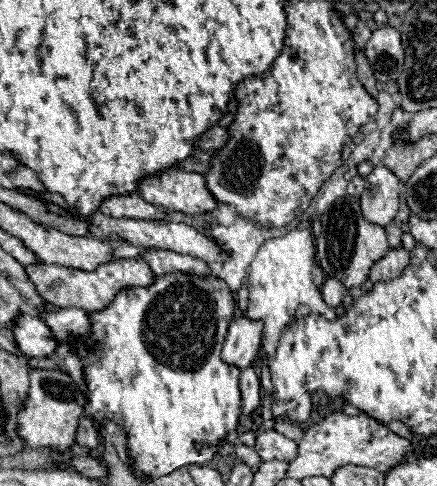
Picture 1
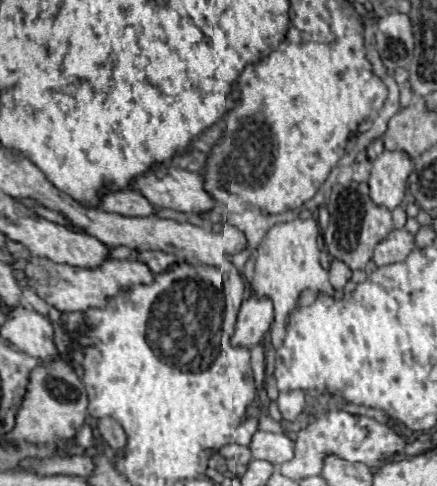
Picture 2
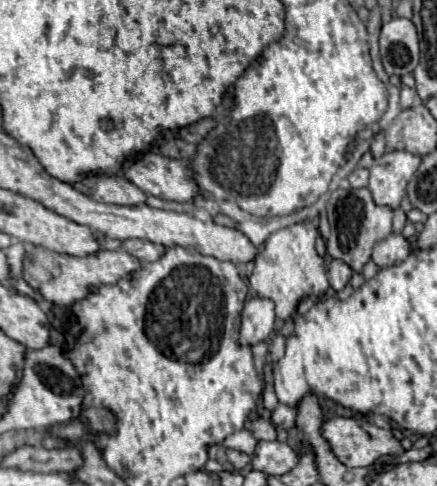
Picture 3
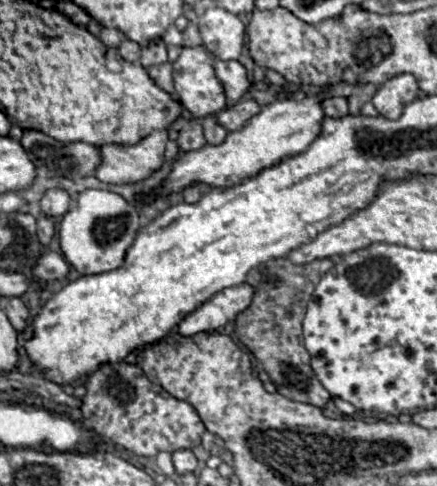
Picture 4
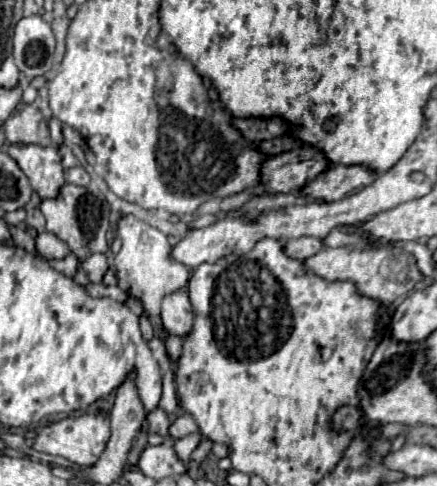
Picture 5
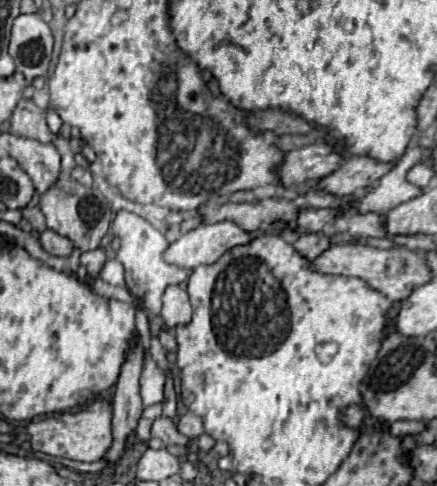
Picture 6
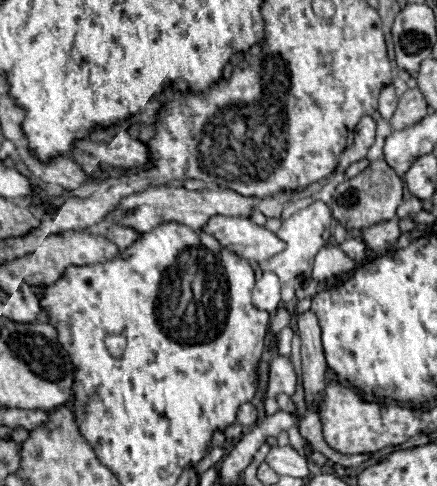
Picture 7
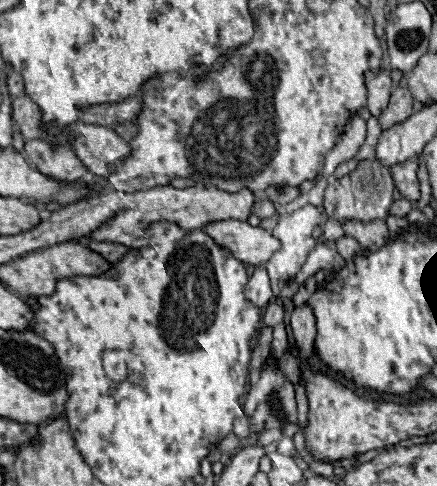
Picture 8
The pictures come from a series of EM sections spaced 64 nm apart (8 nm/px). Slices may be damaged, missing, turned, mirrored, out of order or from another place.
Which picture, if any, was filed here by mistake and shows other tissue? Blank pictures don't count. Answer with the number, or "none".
4

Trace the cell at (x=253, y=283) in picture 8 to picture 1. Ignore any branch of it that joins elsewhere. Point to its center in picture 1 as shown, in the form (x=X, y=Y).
(x=244, y=338)

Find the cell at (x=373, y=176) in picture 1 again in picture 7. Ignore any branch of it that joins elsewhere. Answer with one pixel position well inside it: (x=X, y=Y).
(x=418, y=141)

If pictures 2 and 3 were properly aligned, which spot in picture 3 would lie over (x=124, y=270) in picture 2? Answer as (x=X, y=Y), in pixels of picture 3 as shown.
(x=124, y=263)

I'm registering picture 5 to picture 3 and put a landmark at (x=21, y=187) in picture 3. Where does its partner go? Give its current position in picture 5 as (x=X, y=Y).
(x=415, y=187)

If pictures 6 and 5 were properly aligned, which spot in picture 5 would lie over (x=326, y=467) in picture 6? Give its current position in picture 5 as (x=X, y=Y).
(x=326, y=467)

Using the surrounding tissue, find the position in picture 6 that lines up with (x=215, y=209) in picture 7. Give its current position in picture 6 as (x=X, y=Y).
(x=226, y=217)

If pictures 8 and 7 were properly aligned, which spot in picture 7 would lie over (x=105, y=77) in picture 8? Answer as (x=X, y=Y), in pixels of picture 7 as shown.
(x=104, y=92)

